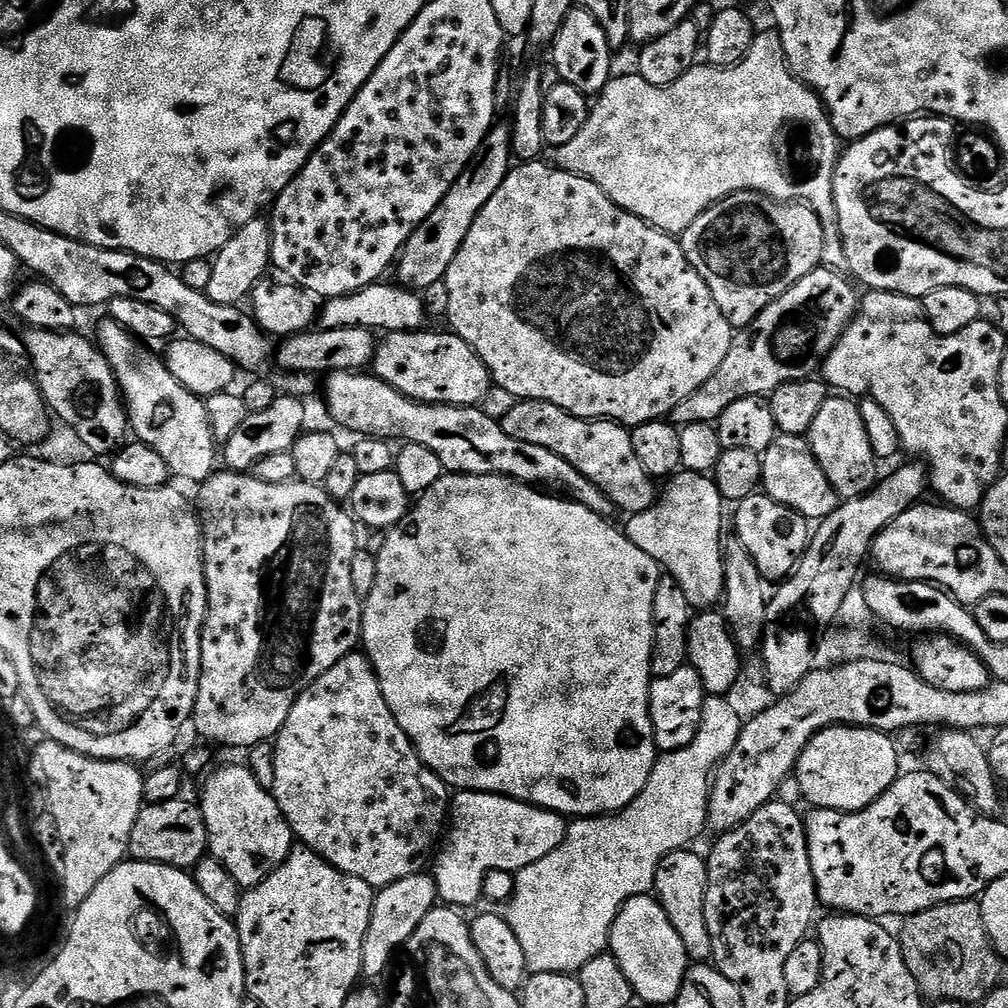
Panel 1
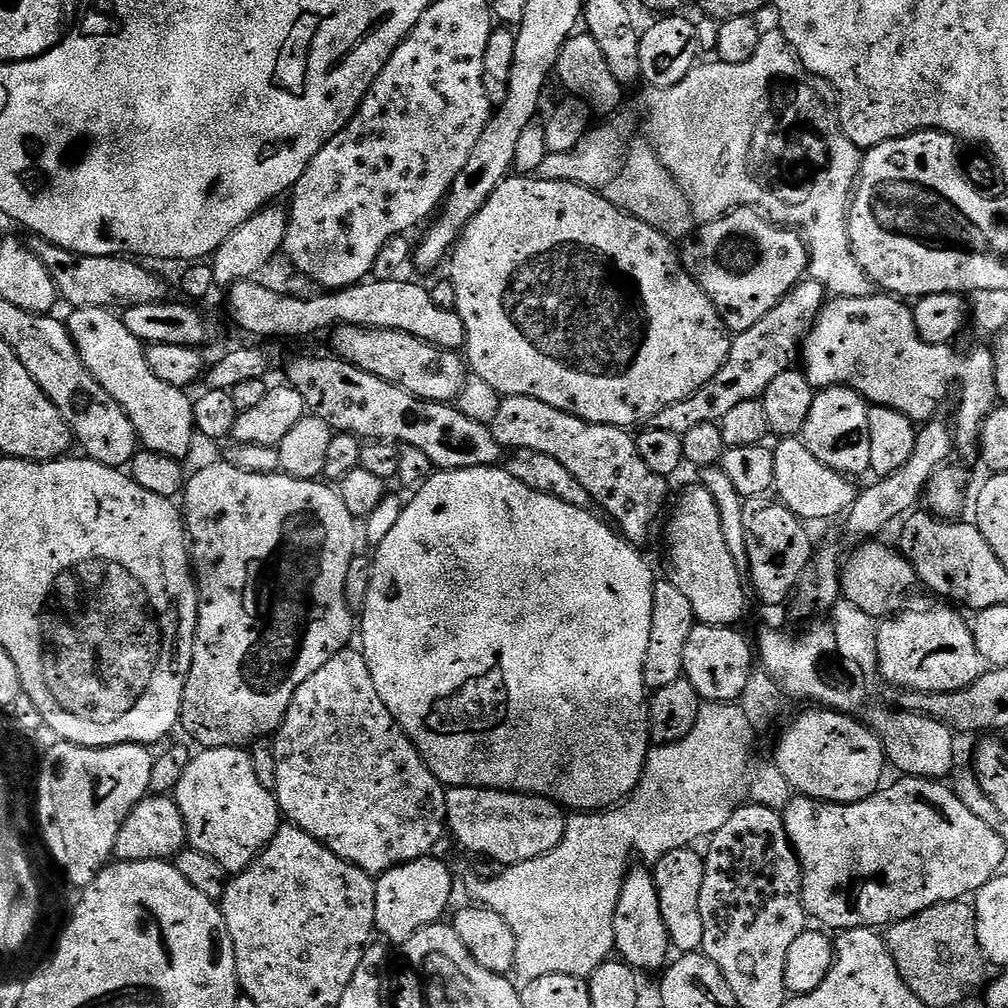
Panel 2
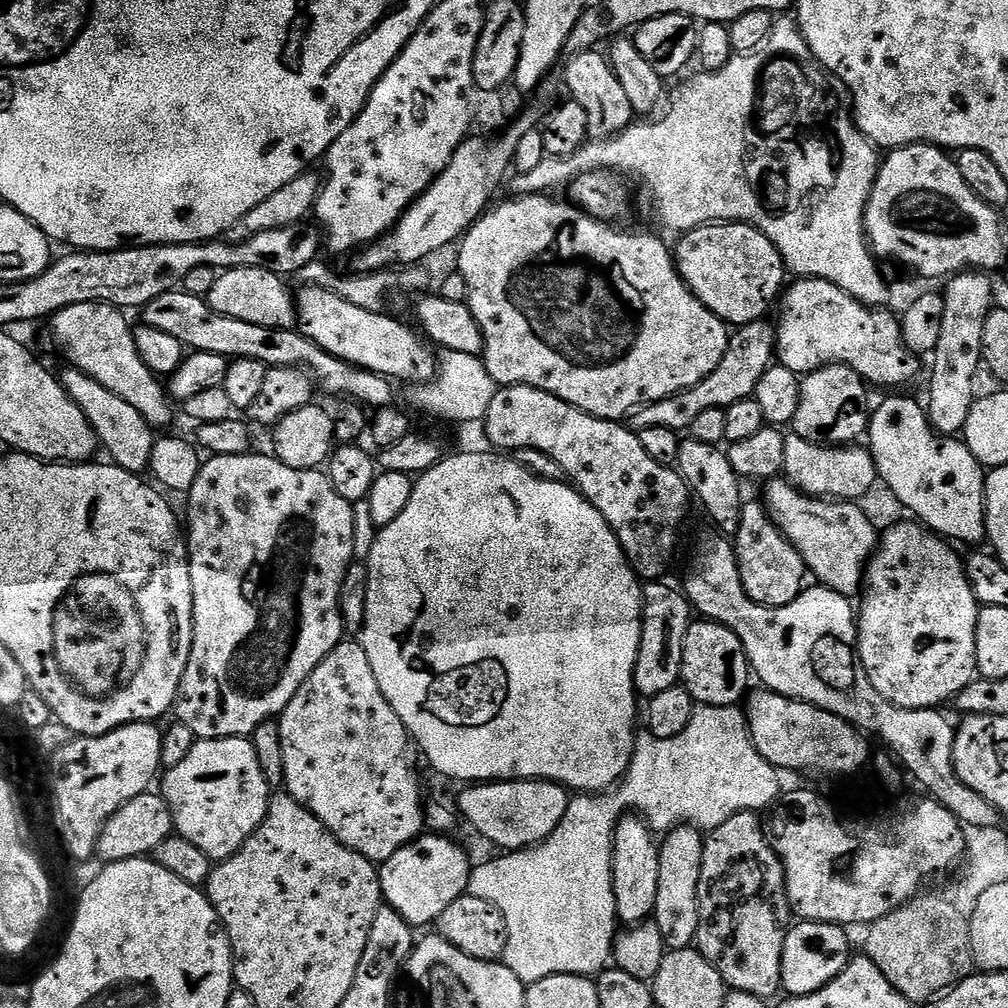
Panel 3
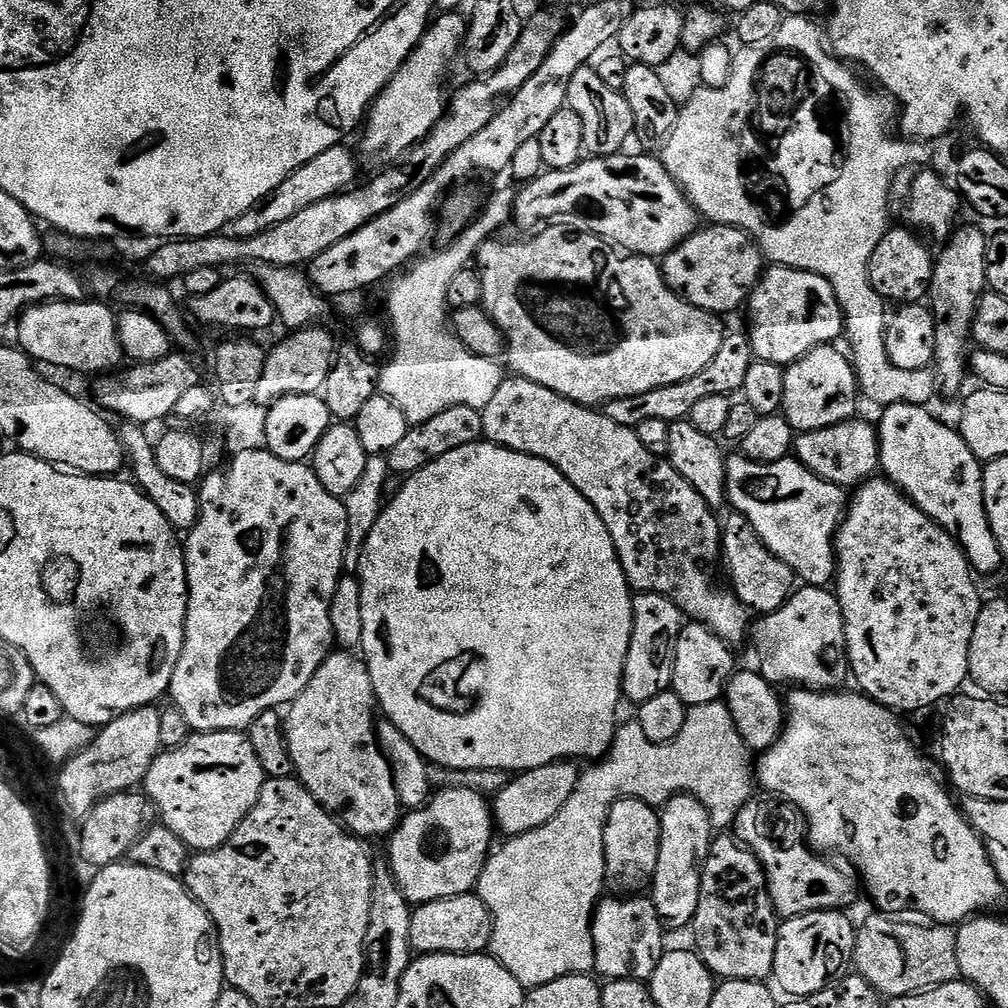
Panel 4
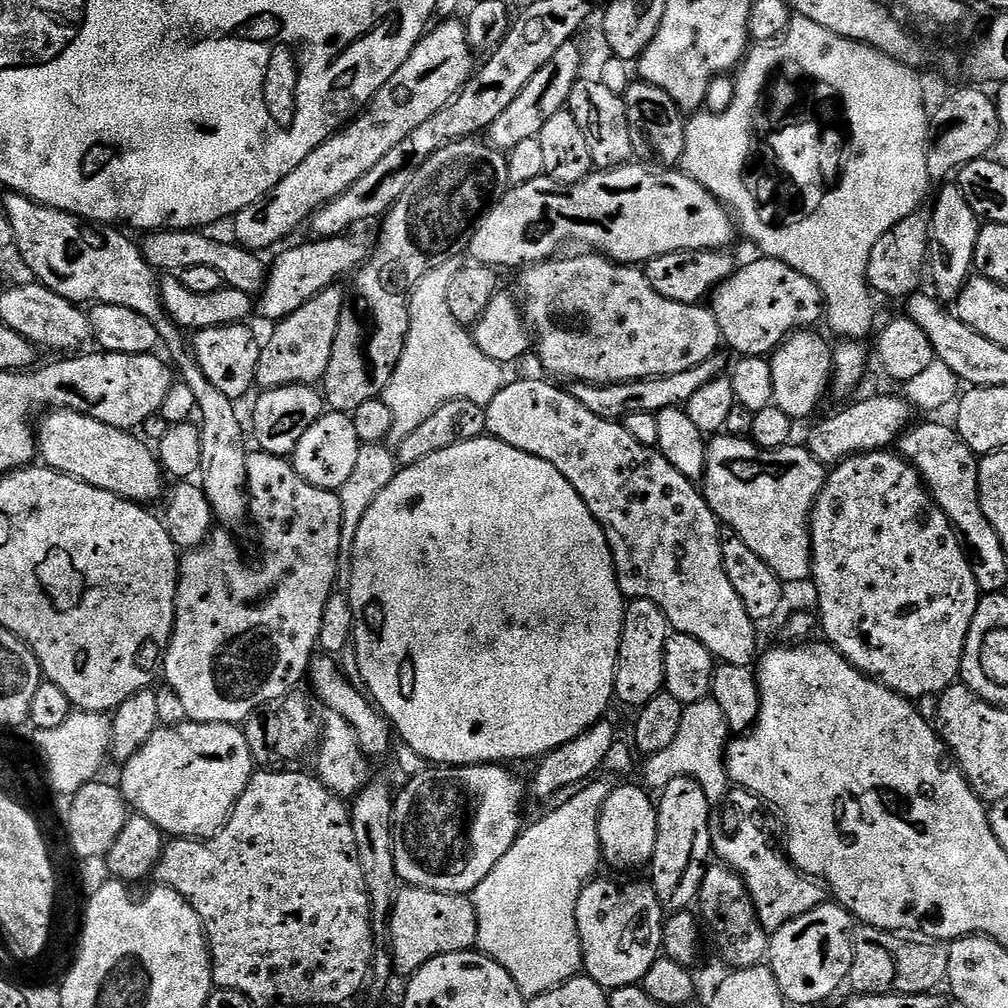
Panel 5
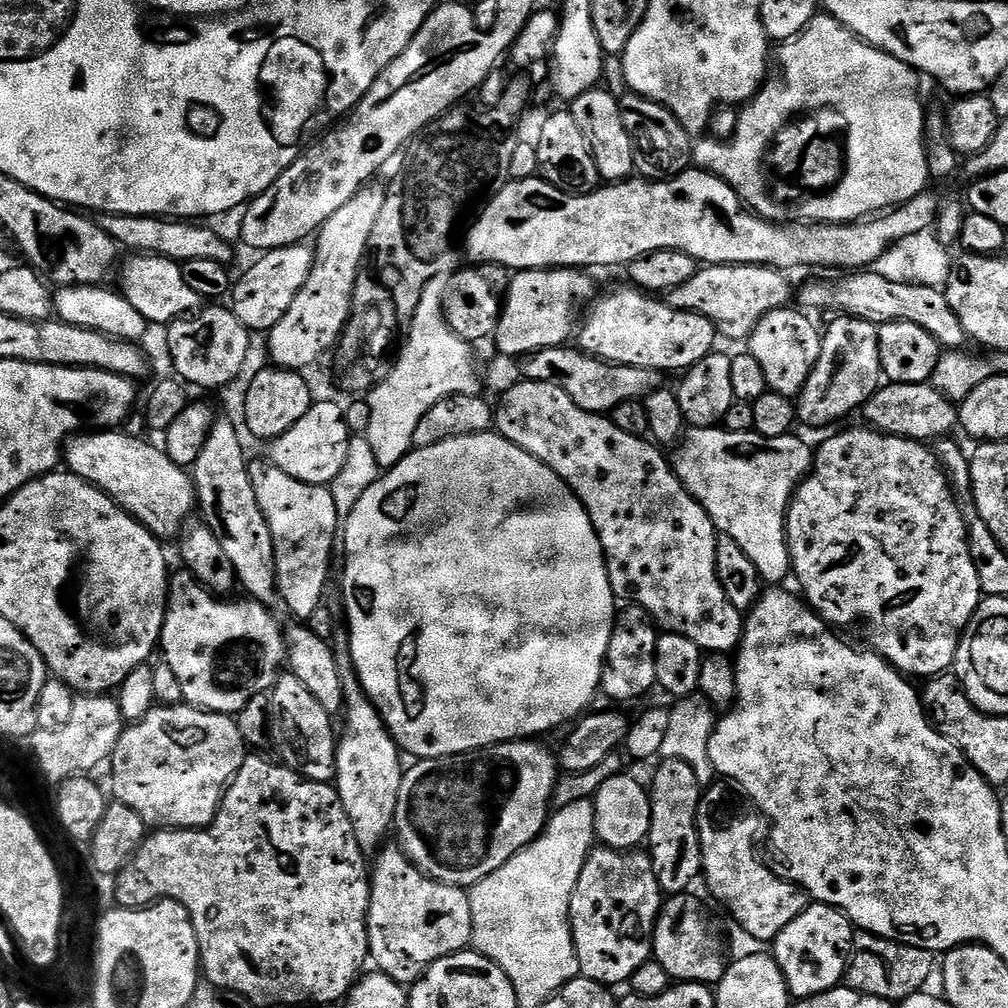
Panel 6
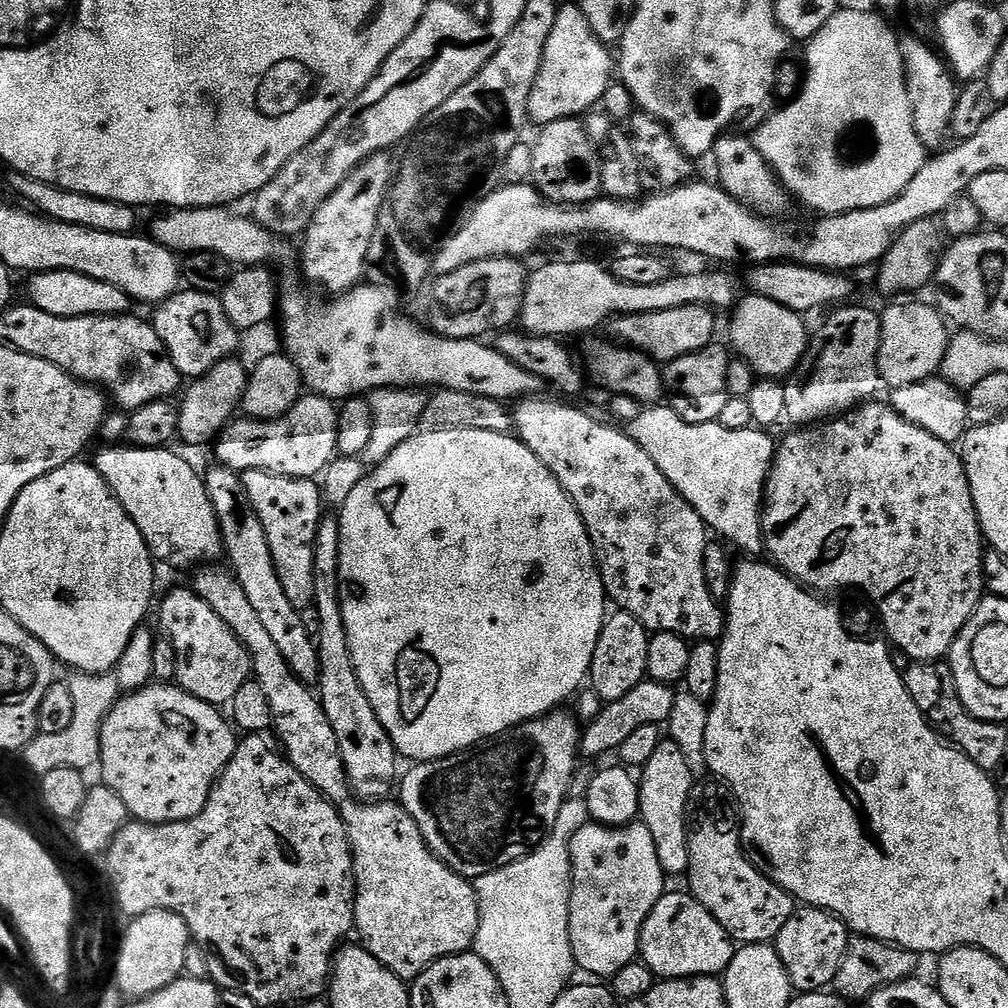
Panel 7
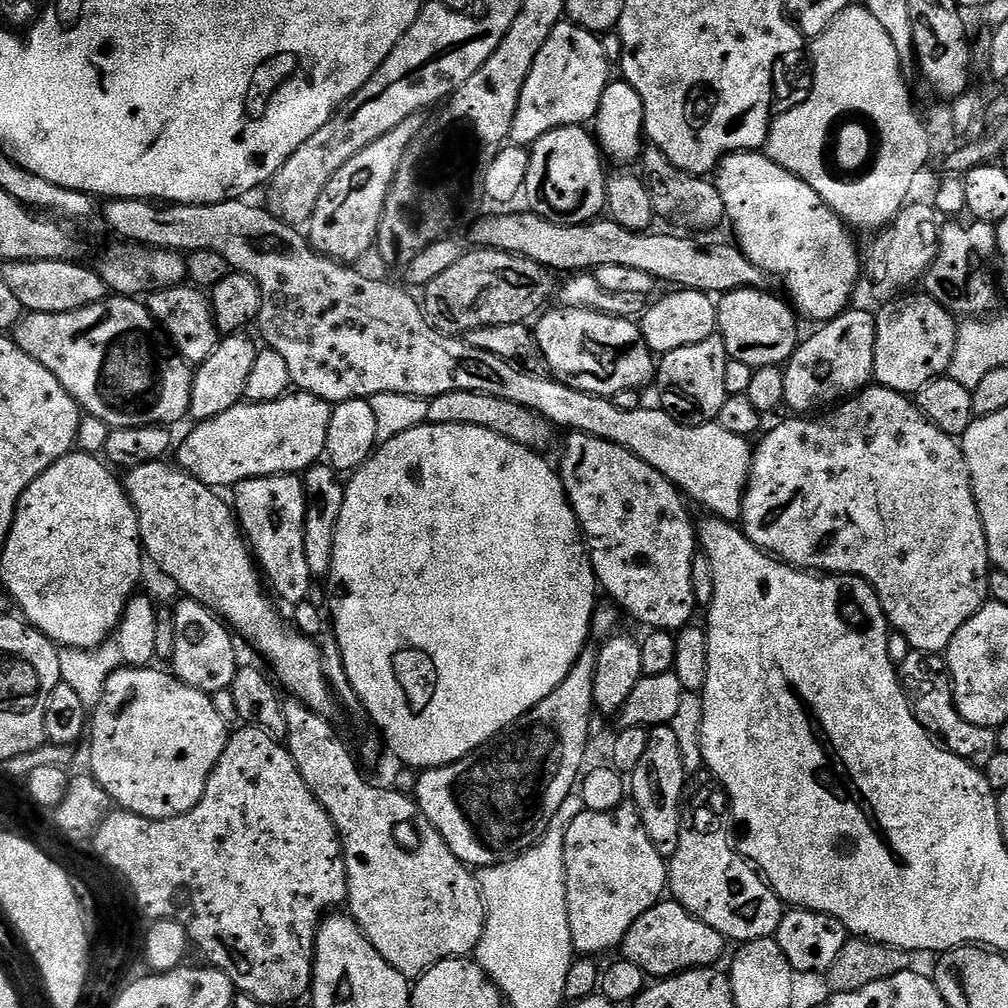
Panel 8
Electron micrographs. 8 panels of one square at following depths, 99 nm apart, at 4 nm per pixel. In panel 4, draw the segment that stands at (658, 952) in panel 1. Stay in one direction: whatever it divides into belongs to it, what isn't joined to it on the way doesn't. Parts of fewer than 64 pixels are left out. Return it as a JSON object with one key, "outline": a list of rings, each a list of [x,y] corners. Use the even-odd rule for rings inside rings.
{"outline":[[[641,800],[614,802],[604,827],[604,882],[607,891],[620,898],[647,893],[652,887],[654,870],[658,870],[659,845],[660,813],[653,805]]]}

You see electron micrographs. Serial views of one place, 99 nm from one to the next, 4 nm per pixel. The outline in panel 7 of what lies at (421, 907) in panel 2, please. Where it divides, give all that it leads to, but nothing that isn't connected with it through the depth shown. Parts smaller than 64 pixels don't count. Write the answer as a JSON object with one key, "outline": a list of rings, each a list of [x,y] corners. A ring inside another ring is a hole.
{"outline":[[[557,710],[537,720],[528,720],[503,736],[486,740],[466,752],[423,761],[409,767],[412,769],[405,776],[403,773],[398,784],[399,803],[404,805],[410,818],[418,822],[428,849],[446,867],[454,869],[459,876],[485,876],[521,860],[548,839],[564,801],[569,799],[572,775],[580,756],[582,724],[564,711]]]}

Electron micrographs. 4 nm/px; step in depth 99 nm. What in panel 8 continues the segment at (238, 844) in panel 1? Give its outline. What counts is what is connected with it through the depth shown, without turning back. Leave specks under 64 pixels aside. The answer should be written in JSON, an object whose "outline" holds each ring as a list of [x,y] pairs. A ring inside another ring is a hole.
{"outline":[[[121,666],[114,674],[110,674],[110,678],[106,682],[106,690],[90,716],[90,736],[92,732],[92,768],[90,768],[90,774],[100,783],[102,790],[106,790],[106,794],[112,799],[112,803],[117,809],[133,812],[147,820],[169,820],[175,816],[186,814],[190,810],[194,810],[194,806],[198,806],[198,802],[206,790],[206,782],[210,778],[218,758],[222,758],[222,750],[226,750],[230,735],[230,727],[228,728],[223,714],[216,709],[216,704],[212,700],[215,699],[209,693],[200,692],[197,688],[183,684],[181,680],[176,679],[171,671],[159,672],[156,666],[147,668]]]}

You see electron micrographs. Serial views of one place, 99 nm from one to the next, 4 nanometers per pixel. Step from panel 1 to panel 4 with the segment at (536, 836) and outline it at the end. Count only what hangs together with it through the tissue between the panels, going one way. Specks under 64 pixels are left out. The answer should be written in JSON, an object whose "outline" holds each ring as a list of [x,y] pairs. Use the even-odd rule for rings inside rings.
{"outline":[[[559,760],[557,764],[547,764],[538,766],[529,772],[521,772],[513,775],[512,780],[500,793],[497,794],[496,800],[491,801],[492,819],[495,827],[500,828],[505,833],[505,837],[511,838],[521,836],[538,826],[546,826],[558,810],[562,810],[566,798],[574,794],[574,786],[578,786],[578,778],[581,769],[575,763]]]}

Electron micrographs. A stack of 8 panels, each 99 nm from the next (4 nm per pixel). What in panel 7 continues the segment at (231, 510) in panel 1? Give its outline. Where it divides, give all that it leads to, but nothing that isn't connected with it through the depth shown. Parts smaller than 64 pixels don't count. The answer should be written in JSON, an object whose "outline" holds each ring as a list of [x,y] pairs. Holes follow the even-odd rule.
{"outline":[[[250,470],[243,473],[244,489],[260,515],[266,538],[278,570],[278,578],[290,586],[294,606],[305,609],[314,598],[314,550],[316,535],[322,519],[322,488],[315,479],[295,480],[289,476],[275,476],[272,472]],[[191,587],[176,588],[162,600],[158,612],[160,608],[163,635],[174,646],[174,654],[178,654],[175,683],[207,704],[227,705],[234,694],[242,690],[244,683],[253,679],[252,656],[244,649],[234,630],[230,630],[230,626],[226,626],[226,622],[222,622],[222,618],[218,618]]]}

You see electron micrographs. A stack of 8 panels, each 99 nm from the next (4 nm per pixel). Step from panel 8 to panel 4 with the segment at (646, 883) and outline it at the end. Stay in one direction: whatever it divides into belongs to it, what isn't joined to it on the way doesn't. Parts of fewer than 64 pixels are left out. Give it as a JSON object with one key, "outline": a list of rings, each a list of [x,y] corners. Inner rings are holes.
{"outline":[[[604,898],[592,913],[594,938],[594,972],[597,977],[610,980],[652,979],[658,962],[664,956],[665,925],[660,922],[658,910],[648,898]],[[612,899],[612,900],[608,900]],[[600,975],[600,976],[599,976]]]}

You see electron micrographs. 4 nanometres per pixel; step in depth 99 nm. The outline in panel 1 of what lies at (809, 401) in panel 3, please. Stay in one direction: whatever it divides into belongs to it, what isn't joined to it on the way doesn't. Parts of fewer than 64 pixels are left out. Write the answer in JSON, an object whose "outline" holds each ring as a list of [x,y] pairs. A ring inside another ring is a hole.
{"outline":[[[844,394],[829,395],[828,400],[822,402],[822,410],[818,410],[814,417],[814,426],[810,426],[806,439],[814,458],[818,458],[818,466],[822,466],[826,478],[830,478],[830,486],[834,486],[844,500],[865,496],[876,487],[878,461],[870,446],[870,434],[866,434],[866,422],[862,422],[860,405],[855,399]]]}

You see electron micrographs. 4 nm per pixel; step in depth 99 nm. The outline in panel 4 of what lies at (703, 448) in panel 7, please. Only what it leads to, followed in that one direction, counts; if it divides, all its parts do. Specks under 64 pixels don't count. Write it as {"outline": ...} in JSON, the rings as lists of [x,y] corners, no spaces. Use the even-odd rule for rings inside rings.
{"outline":[[[735,455],[726,460],[727,503],[748,519],[766,542],[766,550],[782,558],[797,581],[813,588],[831,585],[836,574],[836,529],[846,511],[845,489],[818,478],[795,458],[767,464]]]}

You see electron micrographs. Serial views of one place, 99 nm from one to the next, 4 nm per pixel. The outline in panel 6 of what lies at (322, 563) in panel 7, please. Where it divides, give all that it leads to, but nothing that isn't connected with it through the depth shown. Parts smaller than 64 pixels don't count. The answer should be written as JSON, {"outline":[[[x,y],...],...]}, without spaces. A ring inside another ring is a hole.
{"outline":[[[338,628],[335,630],[333,636],[330,639],[333,652],[335,654],[335,661],[338,665],[338,674],[342,677],[342,686],[343,686],[343,696],[344,696],[344,713],[342,719],[344,719],[344,728],[342,724],[342,731],[338,736],[338,743],[336,745],[336,779],[334,781],[334,787],[336,789],[337,794],[342,798],[342,806],[346,806],[346,814],[350,814],[350,822],[354,826],[354,838],[358,838],[358,846],[362,850],[362,854],[366,858],[372,858],[377,855],[381,851],[383,842],[387,836],[390,836],[390,833],[393,831],[394,825],[396,823],[396,811],[398,810],[398,794],[402,790],[402,778],[404,777],[404,773],[406,771],[406,764],[403,764],[400,761],[400,756],[402,757],[402,749],[399,744],[396,743],[396,739],[392,737],[392,731],[389,730],[387,726],[384,725],[384,720],[380,717],[379,712],[376,707],[372,704],[371,700],[368,699],[368,696],[365,694],[360,680],[356,676],[356,671],[353,666],[353,658],[352,651],[349,646],[349,634],[347,629]]]}

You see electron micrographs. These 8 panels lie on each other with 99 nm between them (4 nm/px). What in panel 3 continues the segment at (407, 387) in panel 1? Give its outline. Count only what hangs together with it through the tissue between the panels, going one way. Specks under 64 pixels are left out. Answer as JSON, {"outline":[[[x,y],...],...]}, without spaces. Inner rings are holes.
{"outline":[[[307,286],[299,290],[301,292],[297,291],[294,296],[296,328],[334,358],[353,364],[356,368],[365,368],[367,372],[387,376],[396,382],[405,380],[408,386],[435,380],[438,360],[433,349],[402,321],[384,316],[383,311],[362,310],[362,306],[354,306],[354,302],[346,302],[346,298],[338,298],[338,294],[328,290]]]}

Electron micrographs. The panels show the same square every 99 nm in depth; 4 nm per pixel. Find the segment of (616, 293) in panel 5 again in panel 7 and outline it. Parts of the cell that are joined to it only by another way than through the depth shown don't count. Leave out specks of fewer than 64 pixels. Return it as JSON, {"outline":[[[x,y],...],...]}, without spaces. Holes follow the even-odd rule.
{"outline":[[[682,306],[674,310],[662,310],[654,314],[634,314],[618,316],[611,321],[611,335],[619,343],[645,352],[657,362],[677,360],[686,354],[694,354],[713,343],[716,332],[716,320],[713,313],[704,306]]]}

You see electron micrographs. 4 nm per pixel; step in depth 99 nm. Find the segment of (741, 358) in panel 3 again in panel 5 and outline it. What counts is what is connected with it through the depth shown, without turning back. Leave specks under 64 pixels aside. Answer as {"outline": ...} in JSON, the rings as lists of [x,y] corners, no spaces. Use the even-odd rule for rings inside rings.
{"outline":[[[720,354],[711,356],[706,362],[694,366],[690,370],[682,370],[678,374],[669,376],[631,380],[621,384],[581,384],[576,382],[571,385],[570,391],[574,398],[578,398],[578,402],[582,402],[582,406],[586,406],[586,410],[598,414],[598,418],[623,422],[630,414],[656,414],[667,408],[687,406],[690,398],[694,398],[694,394],[698,390],[702,390],[702,386],[706,386],[706,382],[717,380],[719,376],[725,375],[726,364],[724,368],[722,357],[723,355]]]}

